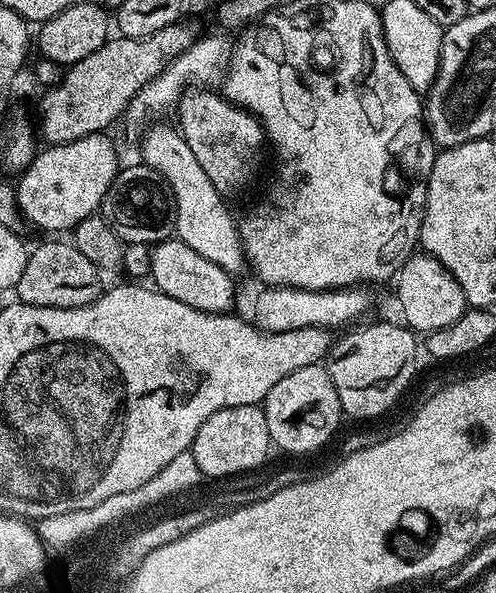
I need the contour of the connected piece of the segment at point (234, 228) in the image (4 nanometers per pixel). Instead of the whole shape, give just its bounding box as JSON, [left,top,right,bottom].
[141,125,245,276]

